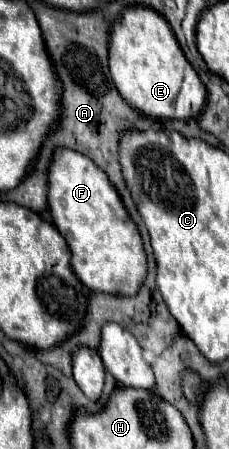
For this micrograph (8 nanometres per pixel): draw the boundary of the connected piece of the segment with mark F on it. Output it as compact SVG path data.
M61 148L49 166L49 210L73 252L73 272L93 292L135 296L147 276L147 254L137 224L107 174L83 154Z

